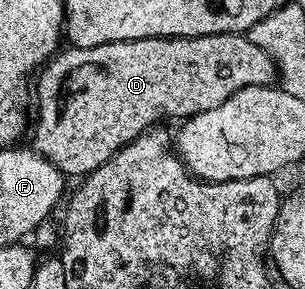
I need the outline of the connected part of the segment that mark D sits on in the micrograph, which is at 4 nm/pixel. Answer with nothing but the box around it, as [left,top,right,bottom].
[31,33,278,177]

